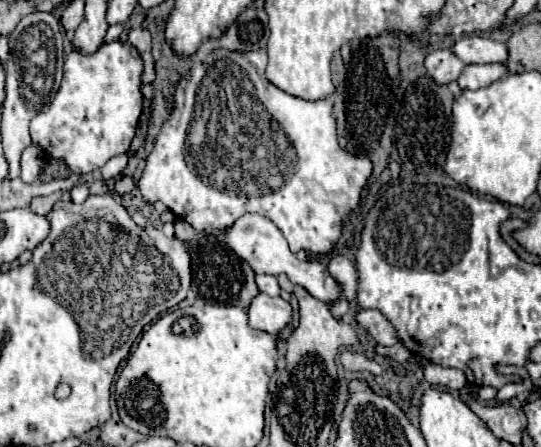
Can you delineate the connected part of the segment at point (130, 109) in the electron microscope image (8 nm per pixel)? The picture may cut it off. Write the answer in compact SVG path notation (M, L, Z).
M104 42L94 54L80 54L72 50L64 62L64 78L60 90L56 92L48 110L40 112L32 124L32 144L40 146L40 150L54 160L60 160L74 174L88 174L100 170L110 158L126 154L130 142L136 134L138 120L144 108L144 96L140 92L142 86L142 58L138 58L138 50L130 46L130 42Z

